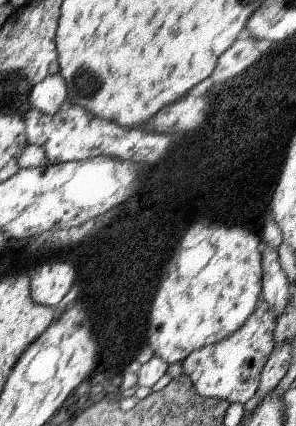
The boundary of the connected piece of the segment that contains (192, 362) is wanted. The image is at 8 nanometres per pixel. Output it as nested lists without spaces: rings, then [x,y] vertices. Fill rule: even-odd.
[[[258,299],[254,312],[241,324],[237,331],[217,343],[203,346],[191,352],[181,363],[184,375],[194,383],[195,391],[206,398],[227,400],[230,404],[240,402],[245,405],[255,395],[261,379],[261,372],[268,362],[275,346],[274,329],[277,314],[270,305]]]

